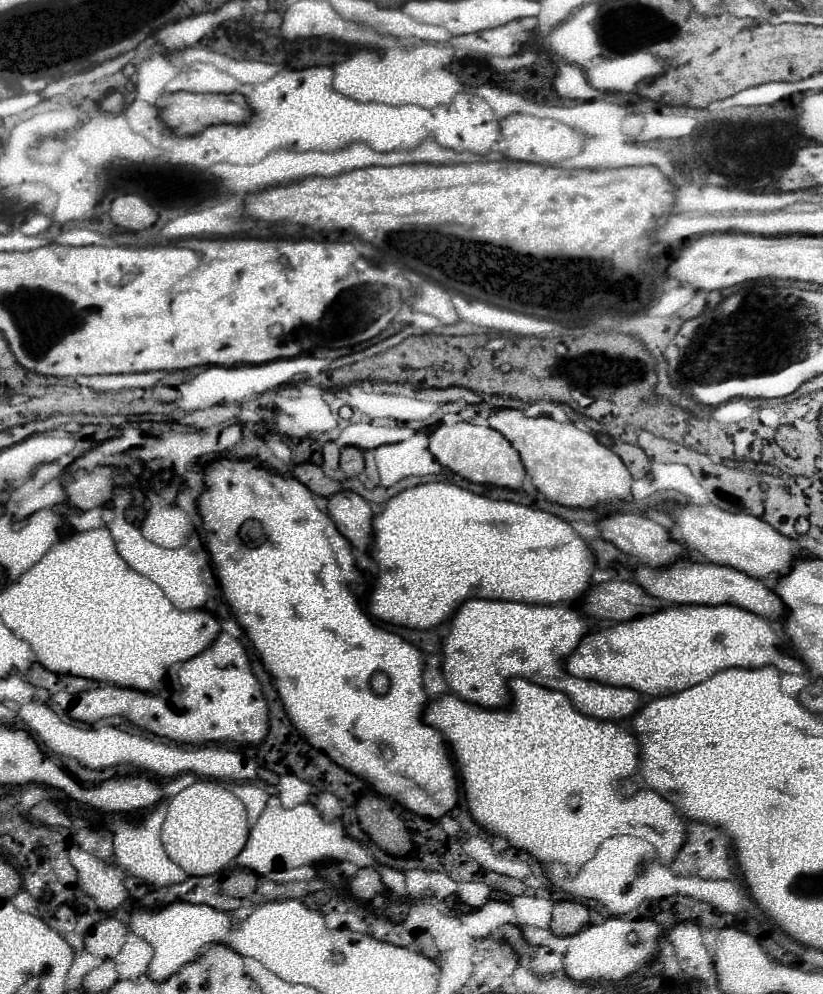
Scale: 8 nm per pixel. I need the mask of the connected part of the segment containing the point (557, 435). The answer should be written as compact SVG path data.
M501 409L489 417L489 425L497 429L521 455L521 461L525 465L527 475L531 477L533 485L553 503L559 503L563 507L579 507L579 509L593 509L599 503L611 503L611 501L631 501L631 485L633 477L621 457L613 453L609 447L601 445L591 433L579 431L573 423L557 423L551 417L525 417L521 411L515 409Z

